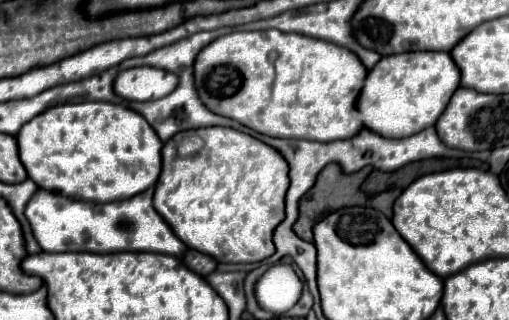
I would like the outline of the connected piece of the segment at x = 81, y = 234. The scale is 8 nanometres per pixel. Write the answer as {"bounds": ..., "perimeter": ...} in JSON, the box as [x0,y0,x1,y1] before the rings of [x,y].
{"bounds":[24,189,186,257],"perimeter":[[[38,189],[26,203],[24,215],[32,227],[42,251],[152,251],[180,257],[186,245],[172,233],[168,223],[152,207],[154,189],[146,189],[126,201],[114,203],[90,203],[72,201],[60,193]]]}

